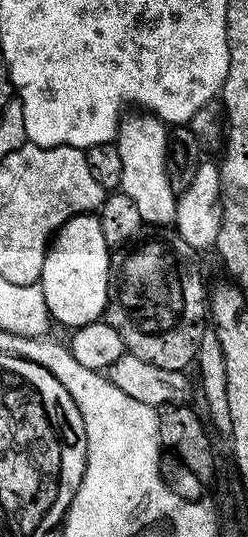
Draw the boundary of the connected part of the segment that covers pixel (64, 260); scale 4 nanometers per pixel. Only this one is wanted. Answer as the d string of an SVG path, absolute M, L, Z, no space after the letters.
M97 215L73 216L59 228L46 250L42 267L42 293L55 325L77 330L101 321L106 308L106 267L110 264L106 235Z

